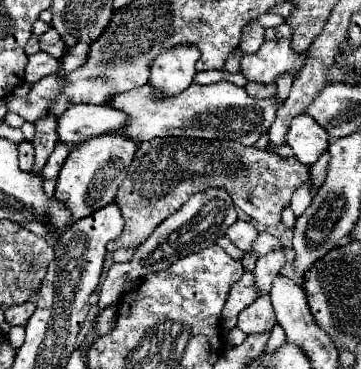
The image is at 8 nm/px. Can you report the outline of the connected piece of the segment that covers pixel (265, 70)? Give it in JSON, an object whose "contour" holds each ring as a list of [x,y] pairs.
{"contour":[[[274,37],[274,39],[266,39],[256,53],[244,55],[240,61],[240,71],[248,83],[276,85],[282,73],[288,73],[292,79],[296,79],[306,57],[308,51],[300,53],[292,49],[290,39]]]}

